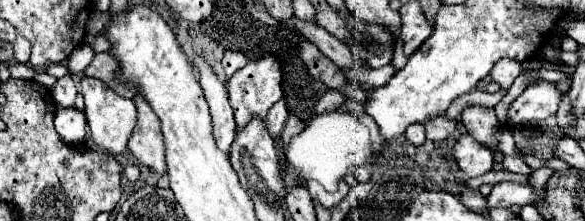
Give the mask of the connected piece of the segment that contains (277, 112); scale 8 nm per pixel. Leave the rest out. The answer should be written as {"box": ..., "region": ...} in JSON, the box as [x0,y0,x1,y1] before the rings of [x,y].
{"box":[266,102,287,138],"region":[[[275,102],[275,106],[269,110],[266,117],[266,127],[273,138],[280,137],[287,120],[287,108],[285,102]]]}

